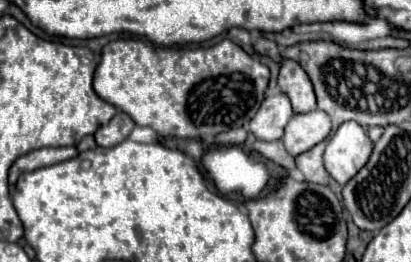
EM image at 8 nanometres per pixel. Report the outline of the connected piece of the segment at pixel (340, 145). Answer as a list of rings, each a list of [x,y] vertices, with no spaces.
[[[356,121],[338,127],[324,151],[324,167],[340,185],[346,185],[368,161],[374,143]]]

